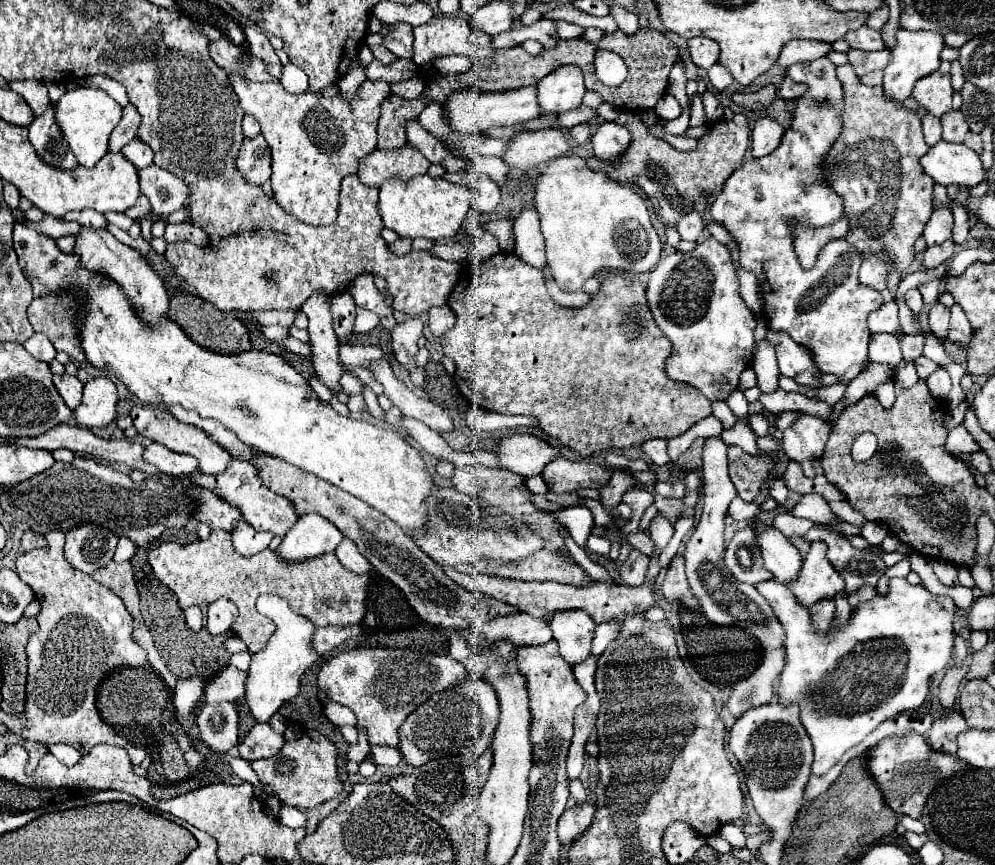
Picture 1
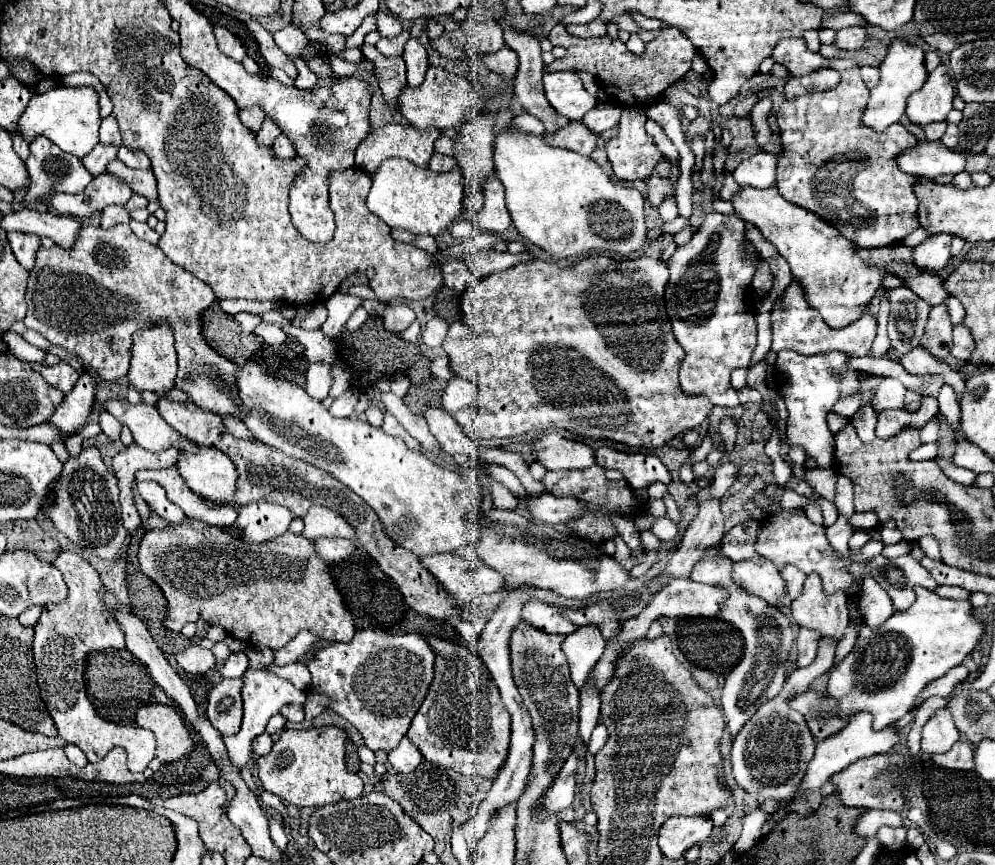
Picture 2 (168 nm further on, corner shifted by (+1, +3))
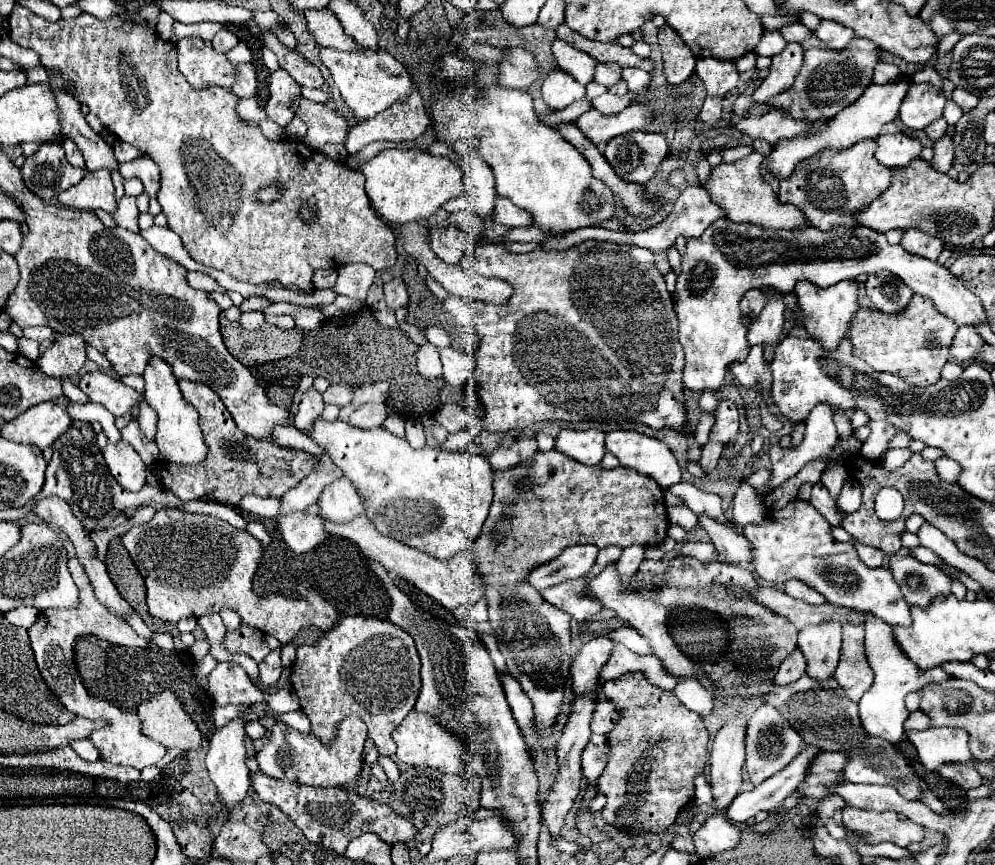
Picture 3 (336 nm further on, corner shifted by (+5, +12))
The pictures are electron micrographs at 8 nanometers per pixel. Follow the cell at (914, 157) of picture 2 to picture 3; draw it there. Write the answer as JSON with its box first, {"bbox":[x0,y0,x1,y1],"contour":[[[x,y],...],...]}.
{"bbox":[874,122,922,168],"contour":[[[894,122],[882,128],[880,136],[876,138],[876,144],[878,148],[874,152],[874,158],[886,168],[908,166],[908,162],[918,158],[922,152],[922,142],[900,132]]]}

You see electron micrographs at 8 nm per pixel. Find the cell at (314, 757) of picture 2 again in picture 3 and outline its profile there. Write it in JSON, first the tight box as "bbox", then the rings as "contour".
{"bbox":[256,716,366,788],"contour":[[[348,716],[338,724],[338,736],[332,746],[320,744],[320,740],[314,734],[302,736],[298,730],[290,728],[282,720],[276,720],[276,724],[270,730],[270,738],[262,746],[262,750],[256,754],[260,770],[270,778],[300,782],[304,786],[318,786],[318,788],[336,788],[342,784],[358,782],[362,772],[362,750],[366,744],[366,724],[358,716]]]}

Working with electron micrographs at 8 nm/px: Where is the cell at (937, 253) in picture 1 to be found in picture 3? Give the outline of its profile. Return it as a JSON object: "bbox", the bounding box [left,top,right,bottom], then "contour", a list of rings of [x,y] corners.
{"bbox":[900,230,944,262],"contour":[[[906,230],[904,236],[902,236],[902,240],[900,240],[900,246],[904,250],[908,250],[910,254],[928,258],[932,262],[936,262],[938,256],[940,256],[940,252],[944,250],[944,244],[942,244],[940,238],[924,234],[920,230]]]}

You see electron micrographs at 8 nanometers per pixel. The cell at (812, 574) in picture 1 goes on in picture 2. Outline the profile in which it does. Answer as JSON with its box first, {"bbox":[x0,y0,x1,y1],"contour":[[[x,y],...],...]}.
{"bbox":[790,575,850,639],"contour":[[[818,575],[806,577],[802,595],[790,603],[790,611],[800,627],[816,629],[820,637],[830,635],[834,639],[842,639],[850,619],[846,593],[836,591],[834,595],[826,595]]]}

